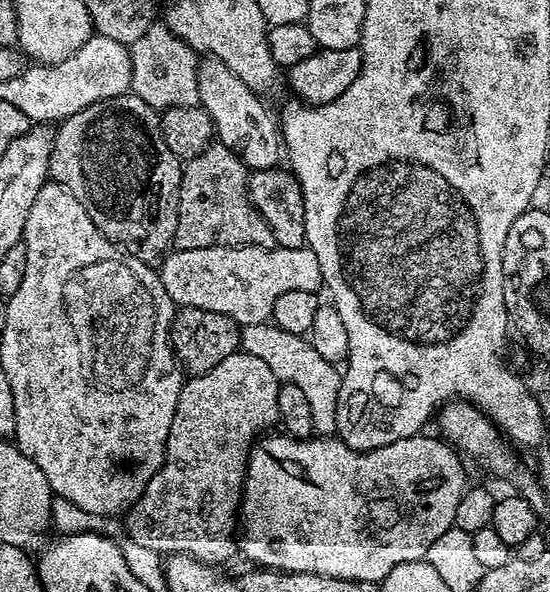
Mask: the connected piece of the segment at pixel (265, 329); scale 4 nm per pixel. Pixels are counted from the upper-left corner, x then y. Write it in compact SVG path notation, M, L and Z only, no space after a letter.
M272 322L241 327L240 343L245 353L265 361L281 383L292 383L301 388L306 400L310 402L310 412L313 413L317 435L329 437L336 434L338 390L343 375L335 363L323 359L314 350L311 341L303 335L286 332Z

